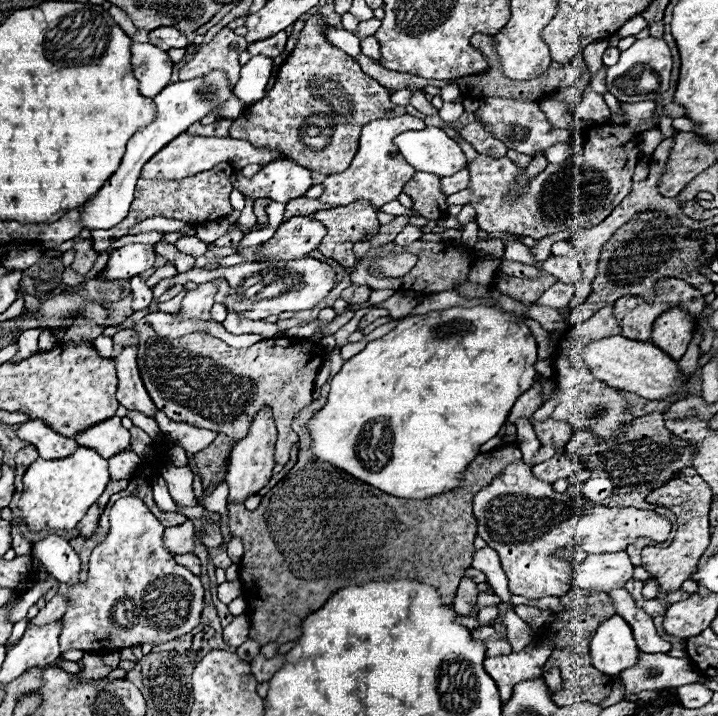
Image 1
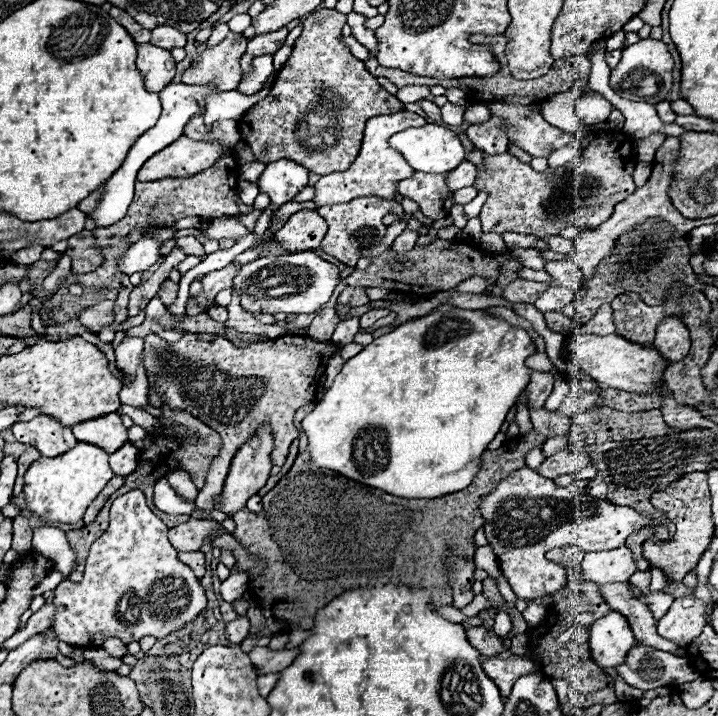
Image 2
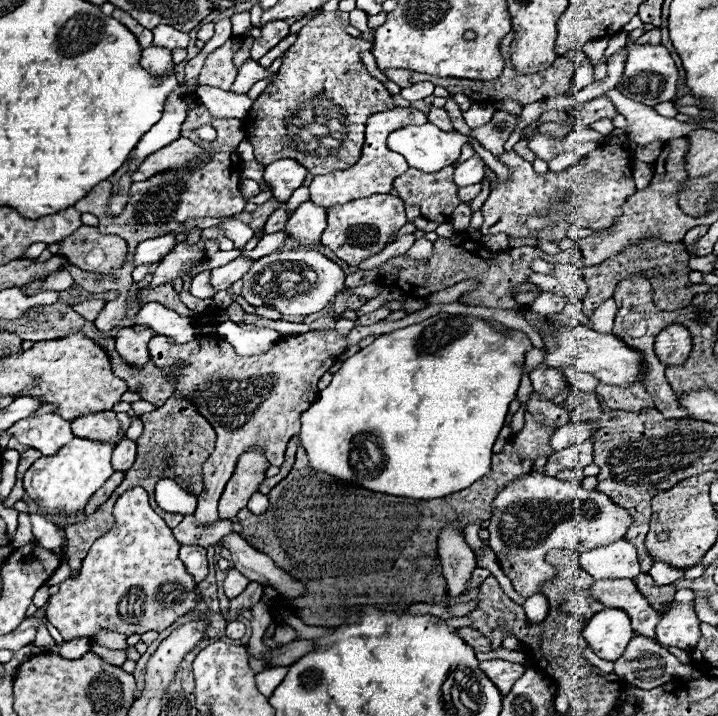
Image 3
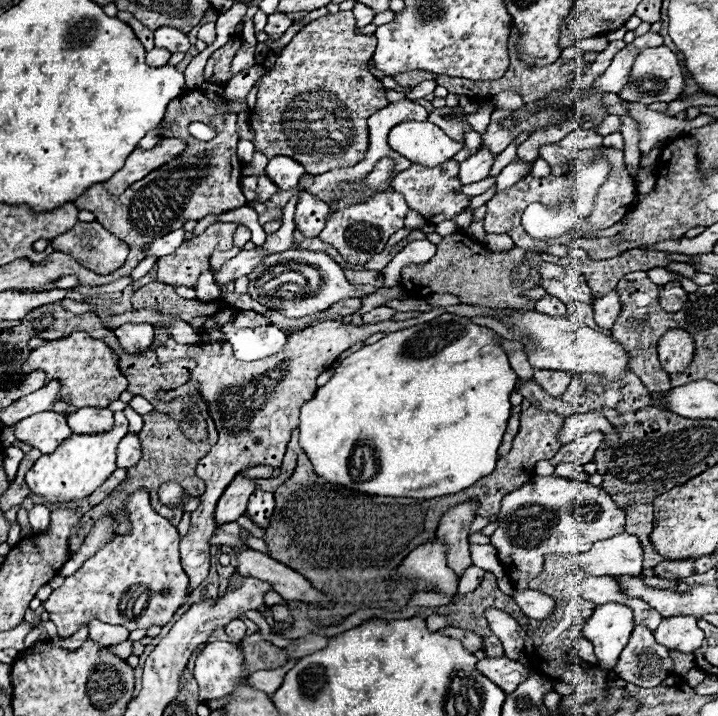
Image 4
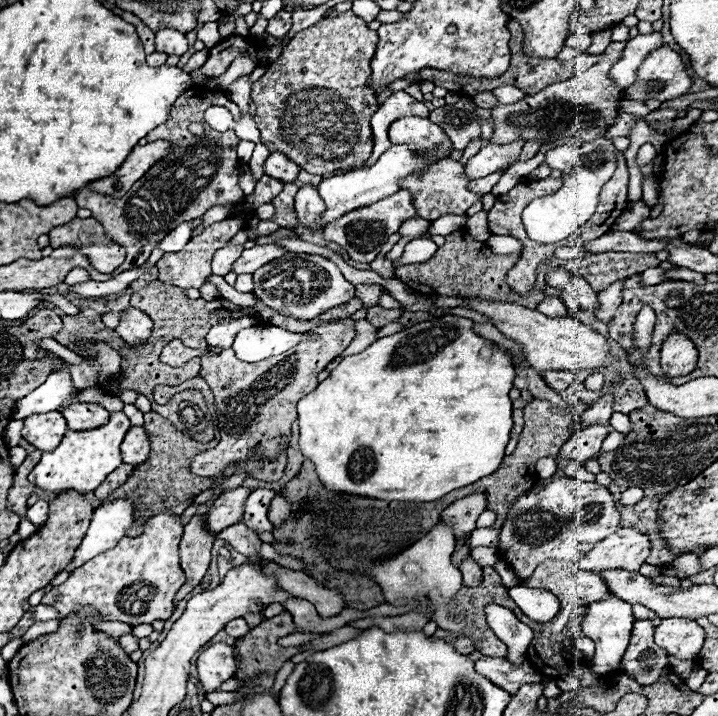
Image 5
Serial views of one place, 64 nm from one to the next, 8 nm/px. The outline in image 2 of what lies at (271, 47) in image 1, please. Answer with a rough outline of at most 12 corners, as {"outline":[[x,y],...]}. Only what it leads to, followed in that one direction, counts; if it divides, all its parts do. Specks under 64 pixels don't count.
{"outline":[[288,28],[264,32],[248,40],[248,54],[274,54],[282,48]]}

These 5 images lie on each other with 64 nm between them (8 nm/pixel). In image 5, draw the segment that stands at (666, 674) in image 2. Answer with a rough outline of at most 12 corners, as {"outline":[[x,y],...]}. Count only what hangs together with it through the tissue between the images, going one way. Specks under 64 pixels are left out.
{"outline":[[652,620],[634,622],[620,670],[652,684],[668,664]]}

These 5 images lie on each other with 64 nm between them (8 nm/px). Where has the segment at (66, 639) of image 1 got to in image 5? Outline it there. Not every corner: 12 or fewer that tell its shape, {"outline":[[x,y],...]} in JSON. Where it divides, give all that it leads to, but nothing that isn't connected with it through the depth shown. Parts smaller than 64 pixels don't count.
{"outline":[[182,516],[76,568],[42,604],[92,604],[130,626],[168,620],[184,584]]}

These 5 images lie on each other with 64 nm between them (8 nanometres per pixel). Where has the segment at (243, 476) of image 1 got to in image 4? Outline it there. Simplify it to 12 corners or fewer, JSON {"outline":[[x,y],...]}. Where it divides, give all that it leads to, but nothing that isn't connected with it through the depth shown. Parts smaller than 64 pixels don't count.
{"outline":[[238,476],[216,504],[216,524],[238,520],[256,490]]}

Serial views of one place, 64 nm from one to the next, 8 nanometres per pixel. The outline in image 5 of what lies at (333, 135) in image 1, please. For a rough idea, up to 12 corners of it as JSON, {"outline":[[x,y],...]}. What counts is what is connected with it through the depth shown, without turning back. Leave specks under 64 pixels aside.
{"outline":[[376,30],[298,32],[252,84],[268,150],[318,176],[374,148]]}

